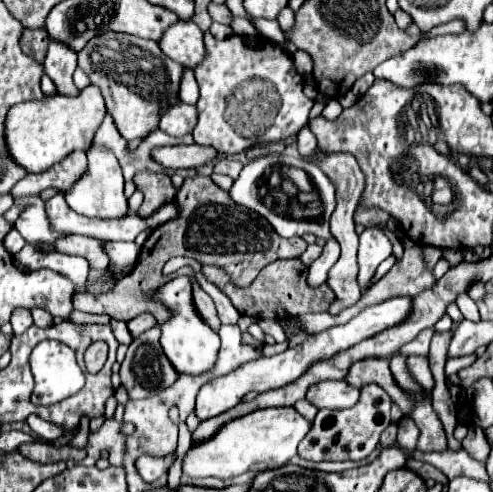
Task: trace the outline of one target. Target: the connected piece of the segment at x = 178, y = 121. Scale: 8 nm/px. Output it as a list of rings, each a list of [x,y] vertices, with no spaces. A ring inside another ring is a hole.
[[[175,104],[167,114],[163,114],[159,128],[171,136],[185,136],[191,134],[193,126],[197,122],[197,110],[189,104]]]

